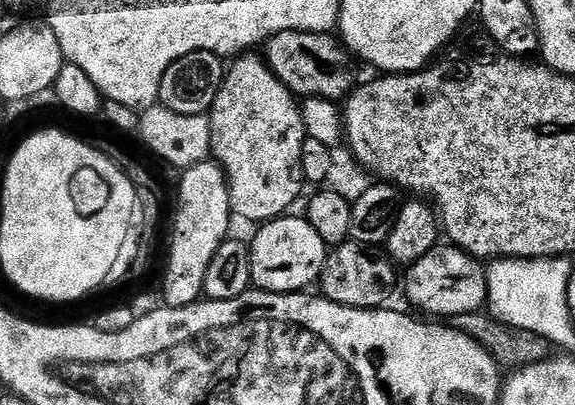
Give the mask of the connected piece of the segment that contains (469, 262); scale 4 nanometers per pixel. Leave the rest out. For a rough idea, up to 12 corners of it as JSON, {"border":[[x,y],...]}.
{"border":[[448,243],[408,266],[405,297],[429,319],[489,300],[482,262]]}

